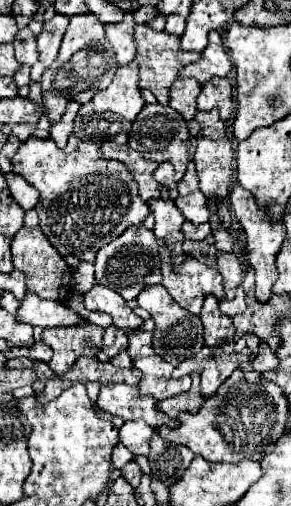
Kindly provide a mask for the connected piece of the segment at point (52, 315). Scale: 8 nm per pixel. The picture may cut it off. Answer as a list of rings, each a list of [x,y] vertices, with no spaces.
[[[28,292],[20,304],[20,310],[16,314],[16,320],[52,328],[52,326],[78,326],[84,324],[84,318],[76,312],[72,312],[68,306],[56,300],[42,300],[34,292]]]

